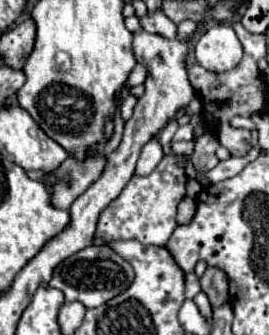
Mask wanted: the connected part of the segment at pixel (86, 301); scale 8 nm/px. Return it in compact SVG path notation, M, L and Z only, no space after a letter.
M91 245L91 247L85 247L77 253L73 253L65 261L61 261L53 271L49 287L63 291L67 301L79 301L87 309L93 309L93 307L103 305L105 301L113 299L121 291L125 291L129 287L129 283L133 283L133 275L135 275L133 267L123 257L119 257L115 251L109 251L109 247Z

